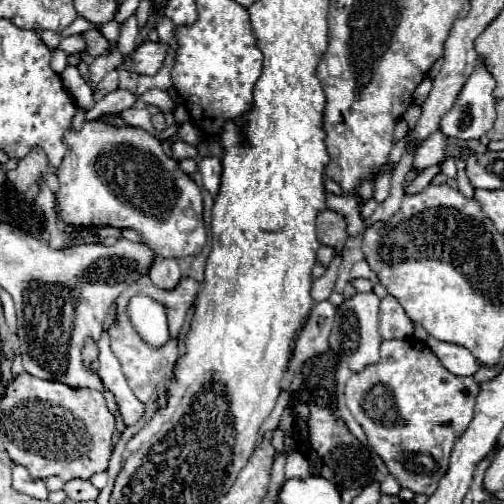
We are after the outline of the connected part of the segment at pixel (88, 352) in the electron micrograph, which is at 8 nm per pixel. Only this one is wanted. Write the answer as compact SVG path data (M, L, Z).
M87 338L87 344L83 346L83 366L85 368L91 368L91 364L97 360L97 356L99 356L99 346L97 346L97 342L95 340L91 340L91 338Z

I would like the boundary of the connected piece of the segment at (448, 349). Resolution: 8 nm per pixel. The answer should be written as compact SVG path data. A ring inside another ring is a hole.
M433 336L427 338L427 346L435 352L435 356L441 360L441 364L457 376L473 376L479 366L475 356L463 346L441 342L441 340L435 340Z

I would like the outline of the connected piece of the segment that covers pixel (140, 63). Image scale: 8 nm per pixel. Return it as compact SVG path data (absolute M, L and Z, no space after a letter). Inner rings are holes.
M147 40L125 58L125 70L135 74L155 74L163 62L165 50L167 48L161 46L159 42Z

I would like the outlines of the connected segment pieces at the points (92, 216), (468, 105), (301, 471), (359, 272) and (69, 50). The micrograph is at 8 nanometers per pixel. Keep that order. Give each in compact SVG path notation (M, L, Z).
M103 120L85 122L81 130L69 128L63 136L67 154L57 168L59 192L55 194L55 210L59 218L69 226L99 228L133 228L143 242L163 258L197 256L205 242L207 232L203 226L203 196L199 186L179 168L179 162L163 152L161 142L143 128L135 126L113 126Z
M477 64L475 72L467 78L463 90L459 92L455 106L443 116L443 120L441 120L441 132L445 136L453 136L453 138L463 138L463 140L475 138L475 140L479 140L495 124L493 88L495 88L493 76L487 72L487 68L483 64Z
M299 452L287 454L285 478L305 478L307 474L309 474L309 462L305 460L305 456Z
M361 260L361 262L357 262L355 266L353 266L353 270L351 270L351 278L355 280L355 278L367 278L367 280L371 280L373 284L377 284L379 280L377 280L377 274L369 268L369 264L365 262L365 260Z
M75 34L75 36L63 38L63 40L61 40L61 44L59 44L57 48L59 48L59 50L63 50L65 54L79 54L79 52L83 52L83 50L85 50L85 40L83 40L79 34Z

